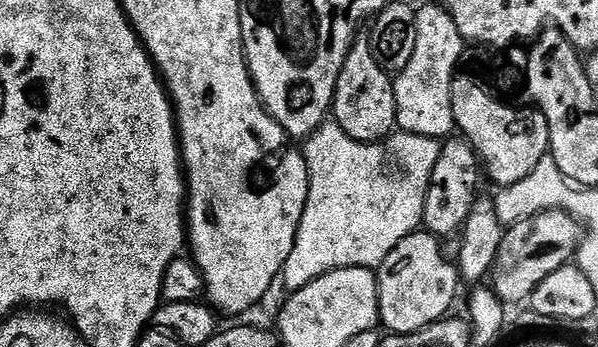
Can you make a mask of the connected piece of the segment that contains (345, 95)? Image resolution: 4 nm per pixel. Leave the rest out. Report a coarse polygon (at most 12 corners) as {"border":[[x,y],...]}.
{"border":[[360,35],[337,79],[333,120],[353,139],[397,129],[392,74]]}

